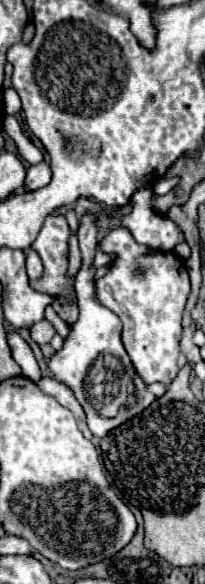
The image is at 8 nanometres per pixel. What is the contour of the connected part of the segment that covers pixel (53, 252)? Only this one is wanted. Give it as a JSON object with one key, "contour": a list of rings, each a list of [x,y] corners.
{"contour":[[[51,214],[45,218],[45,224],[33,242],[33,248],[39,252],[45,270],[41,278],[31,280],[33,290],[49,294],[53,298],[63,296],[71,300],[75,280],[67,276],[69,238],[71,238],[71,230],[65,216]]]}

